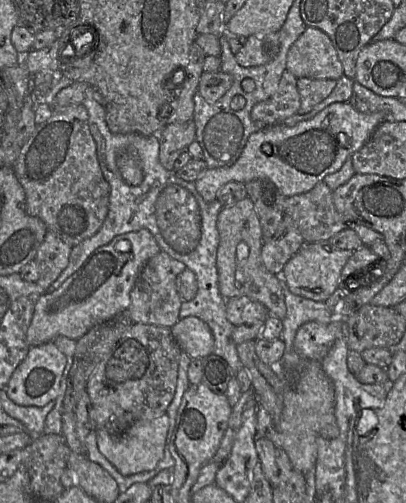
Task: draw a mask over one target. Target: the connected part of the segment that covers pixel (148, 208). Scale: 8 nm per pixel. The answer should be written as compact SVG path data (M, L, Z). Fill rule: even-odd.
M86 98L81 104L88 112L89 129L96 143L98 162L110 186L108 213L97 233L72 247L67 267L46 292L57 290L96 249L111 242L115 236L145 228L152 233L162 251L181 261L196 276L197 294L191 301L182 302L179 319L194 316L204 321L214 336L213 354L225 359L233 370L233 375L236 375L240 368L237 345L232 339L236 326L227 319L226 299L219 290L216 263L220 241L217 218L224 207L223 204L217 199L213 202L206 202L197 192L194 182L179 178L174 170L168 171L161 165L158 135L112 133L106 123L106 111L103 106L90 98ZM127 147L137 150L142 165L144 180L138 186L127 184L117 167L117 154Z

